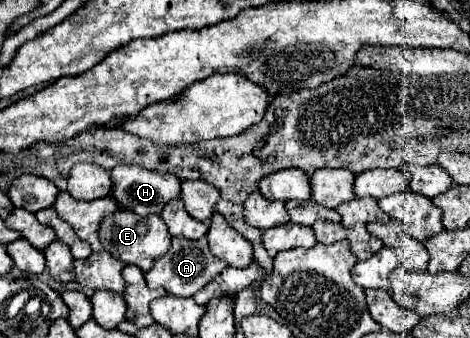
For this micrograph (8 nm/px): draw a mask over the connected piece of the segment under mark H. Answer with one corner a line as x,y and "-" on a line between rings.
119,164
111,170
111,182
113,182
111,196
115,198
115,202
119,202
121,208
131,210
139,216
159,214
163,210
163,206
171,198
179,198
179,192
181,192
181,180
175,178
175,174
159,174
159,172
145,170
143,166

